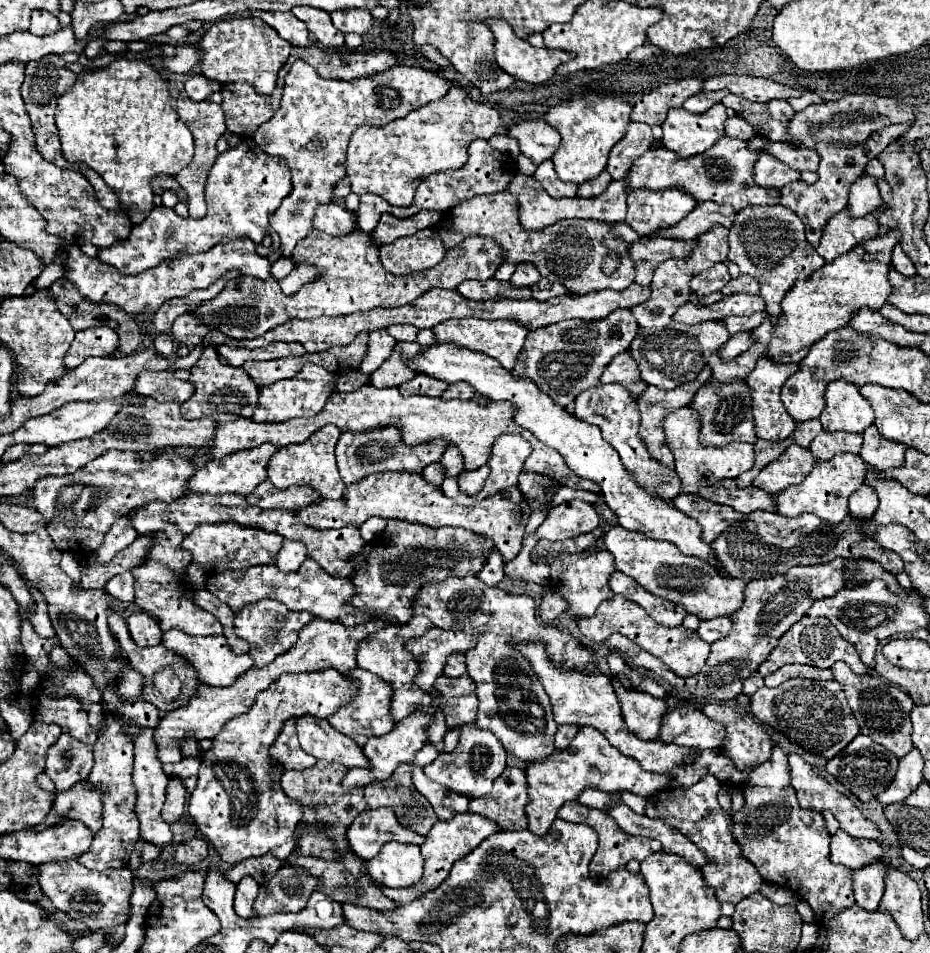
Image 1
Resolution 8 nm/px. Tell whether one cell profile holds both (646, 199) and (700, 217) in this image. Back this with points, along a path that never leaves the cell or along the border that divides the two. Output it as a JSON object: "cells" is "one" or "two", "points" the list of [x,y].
{"cells":"two","points":[[654,236],[656,231],[676,226],[695,209],[698,203]]}

